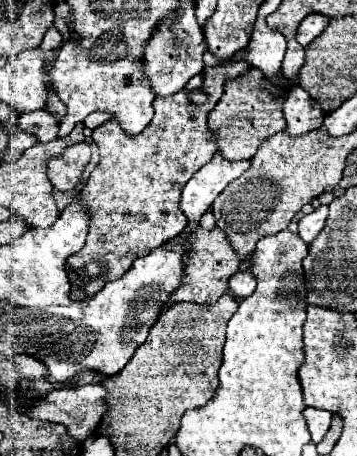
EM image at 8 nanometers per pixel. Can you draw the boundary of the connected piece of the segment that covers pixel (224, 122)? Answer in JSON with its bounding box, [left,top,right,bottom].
[208,68,288,160]

